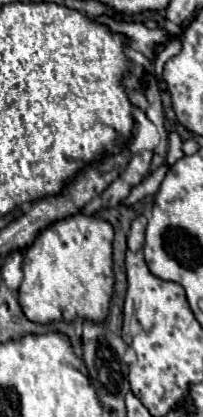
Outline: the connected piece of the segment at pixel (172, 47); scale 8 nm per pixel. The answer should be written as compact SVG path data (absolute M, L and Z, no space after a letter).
M174 39L174 41L170 41L162 51L160 51L160 55L158 55L158 59L154 61L154 71L156 71L156 77L160 77L160 73L162 73L162 67L164 67L164 63L170 59L170 57L174 57L174 55L178 55L180 53L180 49L182 49L182 45L180 45L179 39Z

